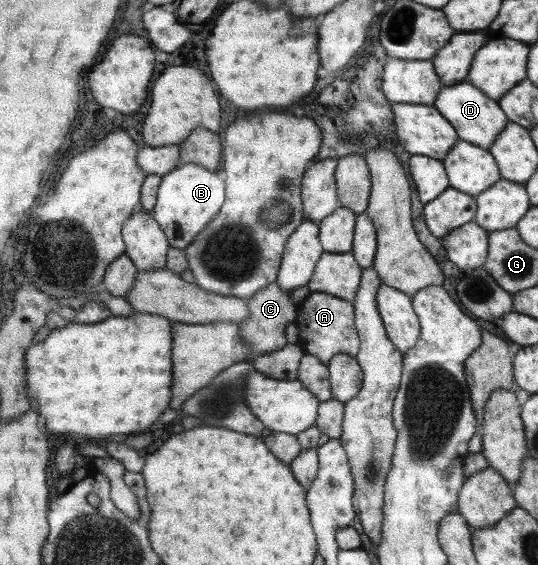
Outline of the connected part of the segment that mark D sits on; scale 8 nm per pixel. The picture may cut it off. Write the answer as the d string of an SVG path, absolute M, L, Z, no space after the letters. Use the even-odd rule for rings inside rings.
M464 80L454 86L445 86L439 92L433 104L456 128L459 138L483 149L489 149L495 143L497 136L507 127L508 116L503 111L499 101L492 100L469 80Z

